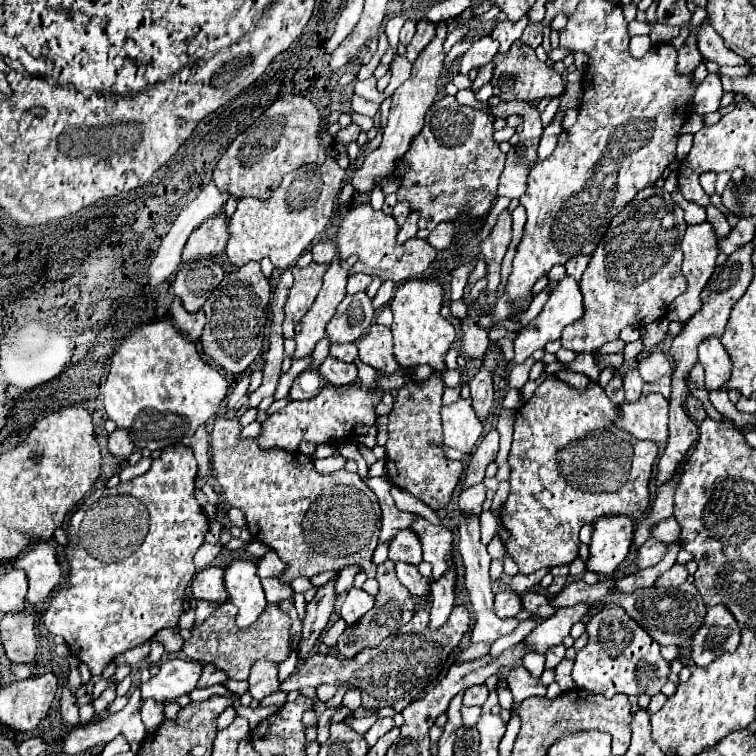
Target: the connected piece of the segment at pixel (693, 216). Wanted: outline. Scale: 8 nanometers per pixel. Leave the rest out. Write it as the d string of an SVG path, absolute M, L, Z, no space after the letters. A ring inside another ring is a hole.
M675 190L671 193L673 199L679 203L680 207L684 210L685 216L684 219L688 225L697 225L706 221L706 209L705 207L699 206L692 202L687 202L683 199L679 190Z

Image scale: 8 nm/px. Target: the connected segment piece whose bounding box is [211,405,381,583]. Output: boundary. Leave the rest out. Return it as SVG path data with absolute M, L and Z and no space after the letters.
M247 405L239 409L233 421L221 417L213 425L213 433L211 433L213 465L217 471L217 481L225 493L225 499L229 501L229 505L239 507L245 513L247 529L253 535L253 539L265 543L269 549L273 549L279 555L281 561L287 563L287 571L285 575L281 575L281 581L291 583L291 579L299 575L313 577L317 573L333 571L353 563L367 569L367 565L371 565L371 557L377 547L379 529L381 529L381 509L375 493L365 485L365 481L361 481L357 473L339 469L335 473L321 475L315 471L315 465L309 455L289 453L283 449L261 451L255 439L239 441L239 433L241 433L239 415L243 415L245 409Z

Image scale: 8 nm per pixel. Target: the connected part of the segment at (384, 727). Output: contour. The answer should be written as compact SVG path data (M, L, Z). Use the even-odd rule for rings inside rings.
M385 717L385 719L377 719L377 723L365 733L365 741L373 747L375 743L377 743L377 739L381 737L381 735L385 735L387 731L391 731L395 727L395 723L393 723L393 719L391 717Z

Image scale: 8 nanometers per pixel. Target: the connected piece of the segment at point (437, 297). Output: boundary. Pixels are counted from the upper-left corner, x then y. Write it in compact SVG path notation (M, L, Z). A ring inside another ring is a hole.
M411 279L405 281L393 301L391 301L391 311L393 311L393 355L397 363L407 369L409 373L413 367L419 365L429 365L433 373L441 373L445 369L445 355L455 341L455 329L453 325L441 317L441 303L443 303L443 285L439 279Z

